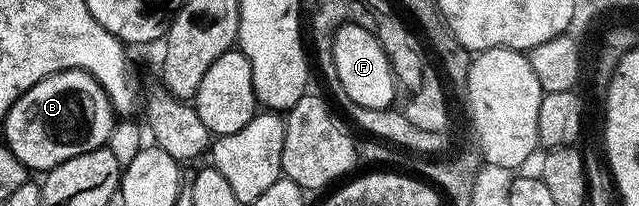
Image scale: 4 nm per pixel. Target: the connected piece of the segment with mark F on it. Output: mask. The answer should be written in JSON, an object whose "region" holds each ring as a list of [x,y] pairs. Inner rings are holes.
{"region":[[[344,22],[333,36],[334,68],[338,68],[340,86],[346,88],[346,96],[362,108],[389,109],[396,100],[396,77],[388,63],[382,44],[364,27]]]}

